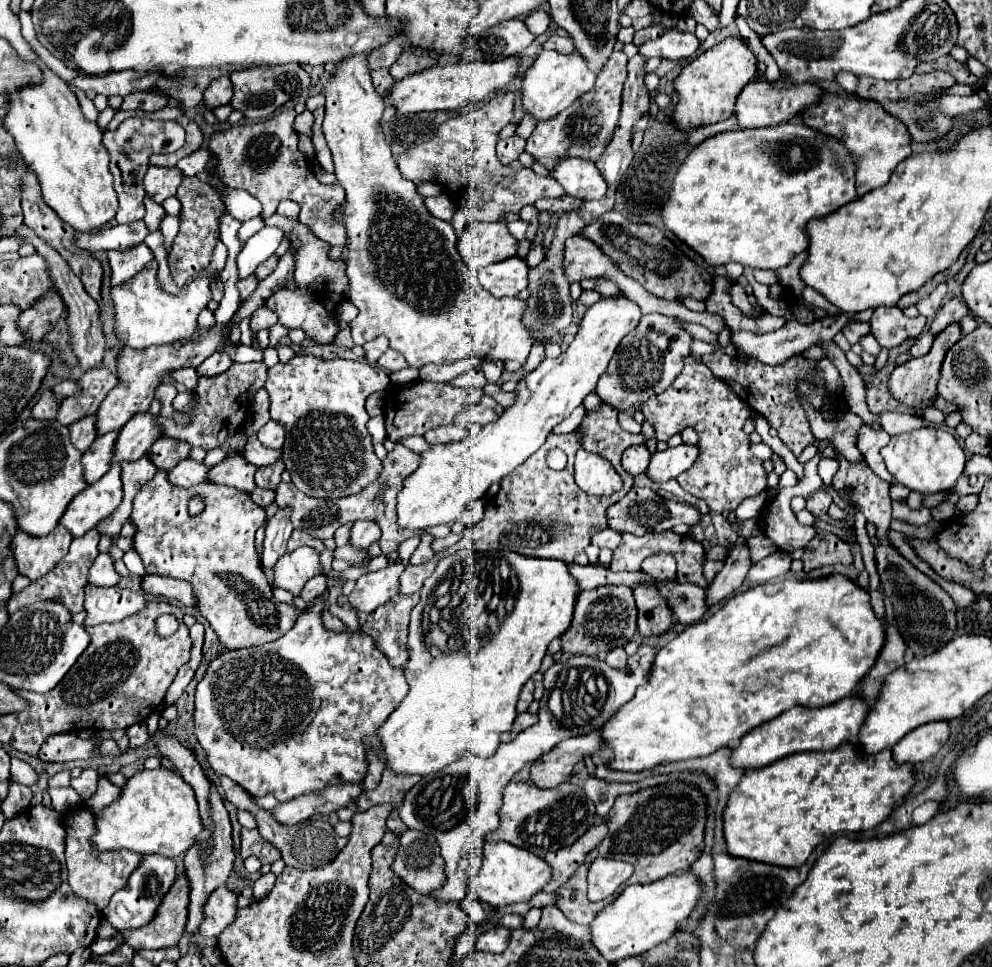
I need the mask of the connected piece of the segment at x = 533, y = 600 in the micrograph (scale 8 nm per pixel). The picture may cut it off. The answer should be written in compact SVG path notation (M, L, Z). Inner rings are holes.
M455 551L455 553L447 555L447 557L443 557L439 561L439 565L437 565L435 573L425 581L425 585L421 589L421 601L411 611L409 643L407 643L409 661L407 661L407 665L403 669L407 685L409 685L409 693L407 693L407 697L399 703L399 707L389 715L389 719L379 729L387 765L393 771L397 771L397 773L429 775L429 773L437 773L441 767L447 767L449 763L459 761L465 753L473 753L477 757L493 755L497 751L499 743L501 743L501 739L499 739L501 733L509 731L513 721L515 721L515 717L517 717L515 705L517 705L517 699L519 699L523 683L527 679L531 679L533 673L539 671L541 661L543 661L543 657L547 653L547 645L555 637L563 635L569 629L571 615L573 615L573 603L577 599L577 593L579 593L577 581L573 579L573 575L569 573L567 563L563 563L563 561L533 559L533 557L523 557L523 555L517 555L517 553L511 553L511 551L503 551L503 553L501 551L483 551L483 553L477 553L477 551ZM487 603L493 603L493 615L489 615L489 611L487 611ZM431 623L435 623L441 631L445 631L449 639L431 639Z

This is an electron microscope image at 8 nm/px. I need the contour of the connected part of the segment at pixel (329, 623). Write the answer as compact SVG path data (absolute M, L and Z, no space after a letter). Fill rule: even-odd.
M325 609L321 615L323 615L323 623L325 623L325 627L327 627L329 631L341 631L341 633L349 631L349 629L343 625L343 621L341 621L341 619L337 619L335 615L331 615L327 609Z

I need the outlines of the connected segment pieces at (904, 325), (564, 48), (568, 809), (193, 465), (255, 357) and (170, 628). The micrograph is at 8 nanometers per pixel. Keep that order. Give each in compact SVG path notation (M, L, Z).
M877 307L871 317L871 333L881 347L897 347L907 339L915 339L923 333L925 317L909 319L899 307Z
M551 35L551 37L543 43L543 49L553 49L553 51L557 51L557 53L571 55L571 53L573 53L573 41L571 41L567 35Z
M507 783L503 789L503 805L499 809L499 827L485 835L491 841L507 841L527 849L533 855L545 857L551 851L571 847L589 827L597 823L595 805L575 783L561 783L555 789L537 789L531 783Z
M183 459L173 471L169 471L169 483L175 487L187 489L193 485L205 483L205 475L207 475L207 467L203 463Z
M237 345L237 355L235 355L235 361L243 361L243 363L249 363L249 361L263 361L263 351L257 349L255 345Z
M166 614L157 619L155 628L159 636L168 637L177 631L179 623L173 615Z

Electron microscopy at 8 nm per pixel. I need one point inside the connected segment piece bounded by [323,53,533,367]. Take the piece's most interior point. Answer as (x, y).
(406, 278)

